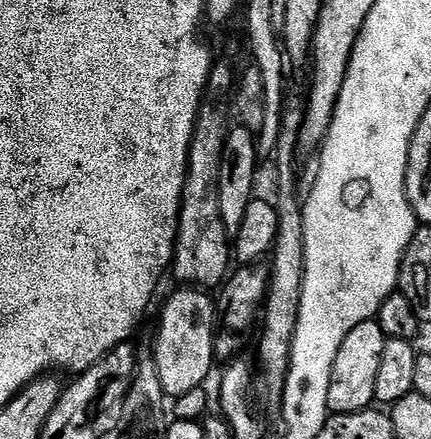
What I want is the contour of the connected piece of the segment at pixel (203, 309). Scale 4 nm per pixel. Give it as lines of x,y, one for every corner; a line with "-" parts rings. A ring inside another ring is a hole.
181,287
169,297
169,302
161,309
161,326
157,329
157,346
151,353
152,360
157,363
157,374
161,389
166,398
176,399
179,395
187,395
187,391
202,388
215,366
213,348
219,332
219,314
214,298
208,292
196,287

